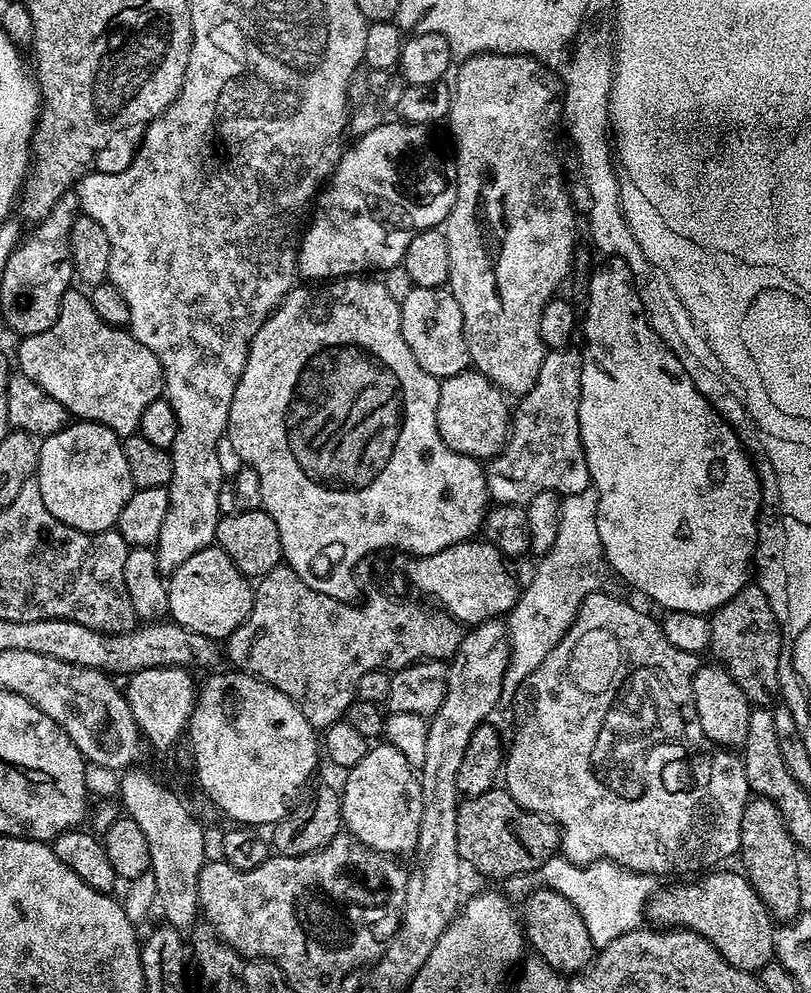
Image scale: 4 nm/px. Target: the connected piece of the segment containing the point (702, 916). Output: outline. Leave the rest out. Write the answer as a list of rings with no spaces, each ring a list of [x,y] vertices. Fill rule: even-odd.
[[[726,868],[707,873],[695,880],[698,881],[656,891],[647,904],[647,919],[660,928],[679,928],[696,932],[710,941],[736,969],[751,973],[758,972],[775,955],[776,924],[762,902],[761,896],[743,873],[728,872]]]

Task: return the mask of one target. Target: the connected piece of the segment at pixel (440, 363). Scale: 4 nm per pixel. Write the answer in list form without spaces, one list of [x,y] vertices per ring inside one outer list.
[[[409,287],[409,292],[402,296],[400,305],[400,325],[402,326],[402,338],[406,338],[406,346],[418,358],[418,366],[426,370],[430,375],[443,378],[453,376],[465,371],[469,367],[468,343],[464,337],[464,319],[458,302],[452,297],[447,287],[442,288],[417,288]]]

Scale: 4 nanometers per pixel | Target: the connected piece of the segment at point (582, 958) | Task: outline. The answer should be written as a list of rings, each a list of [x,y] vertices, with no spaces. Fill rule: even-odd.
[[[538,888],[523,901],[523,919],[526,921],[526,928],[533,932],[532,944],[536,947],[535,953],[560,974],[575,974],[584,971],[594,959],[594,947],[590,934],[587,933],[586,923],[582,920],[582,915],[561,893],[556,893],[554,889]]]

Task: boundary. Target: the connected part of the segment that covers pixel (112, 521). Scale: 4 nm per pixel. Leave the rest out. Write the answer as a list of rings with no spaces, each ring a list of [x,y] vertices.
[[[80,420],[69,423],[52,436],[43,437],[38,451],[40,460],[36,463],[34,478],[40,483],[46,510],[66,522],[66,526],[83,532],[115,529],[122,506],[130,502],[134,491],[121,437],[105,424]]]

